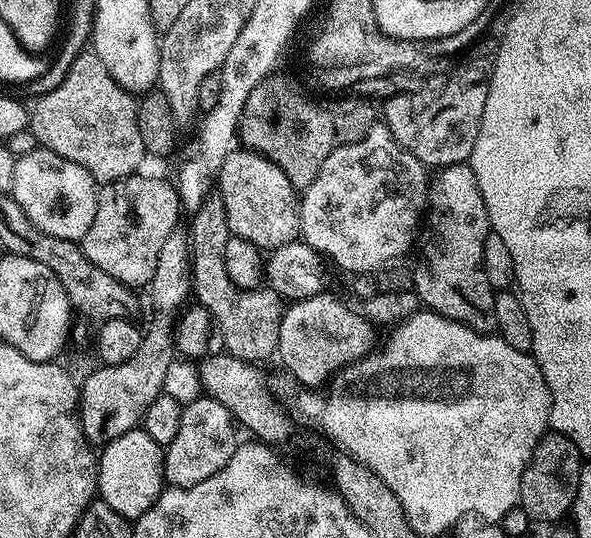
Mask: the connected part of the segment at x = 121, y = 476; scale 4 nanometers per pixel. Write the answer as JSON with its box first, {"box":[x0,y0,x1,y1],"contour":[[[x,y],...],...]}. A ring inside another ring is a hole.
{"box":[96,427,166,519],"contour":[[[142,427],[126,431],[126,435],[118,435],[118,439],[99,450],[96,483],[99,500],[114,507],[118,515],[129,519],[146,515],[166,488],[164,449]]]}

